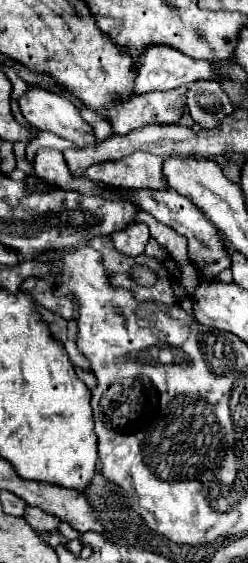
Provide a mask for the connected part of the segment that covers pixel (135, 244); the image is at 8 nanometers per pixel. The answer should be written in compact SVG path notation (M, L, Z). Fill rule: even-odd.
M134 223L132 227L126 227L124 231L114 233L112 241L114 241L114 247L118 251L122 251L122 253L126 253L130 257L136 257L136 255L144 253L148 237L150 237L148 225L146 223Z

